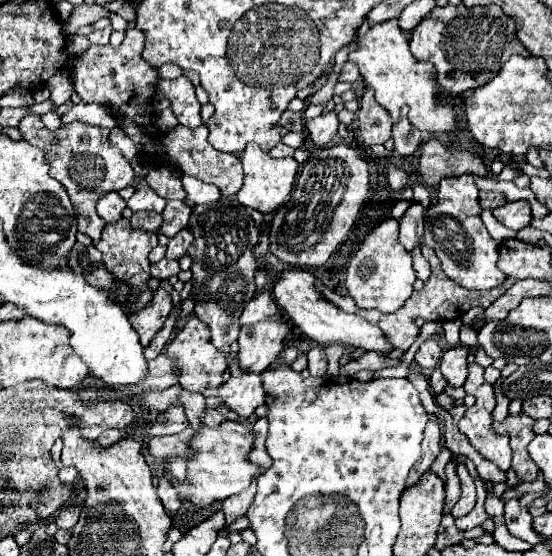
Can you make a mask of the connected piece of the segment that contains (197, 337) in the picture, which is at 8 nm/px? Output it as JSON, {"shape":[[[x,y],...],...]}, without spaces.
{"shape":[[[189,316],[185,320],[181,330],[169,340],[165,352],[169,352],[169,356],[177,360],[177,368],[181,370],[179,384],[185,390],[203,392],[205,388],[215,388],[215,386],[219,386],[223,382],[221,374],[227,370],[225,356],[211,344],[211,340],[209,340],[209,326],[203,320],[197,320],[197,316]]]}

